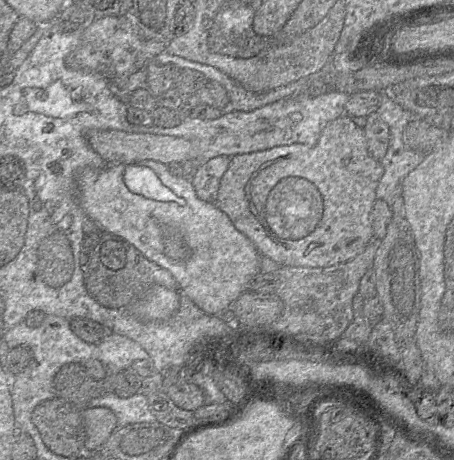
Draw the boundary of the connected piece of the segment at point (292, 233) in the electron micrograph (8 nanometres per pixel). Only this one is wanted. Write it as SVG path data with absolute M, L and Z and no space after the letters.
M343 114L326 125L314 146L295 143L232 156L228 168L221 178L215 204L228 216L234 227L255 245L262 256L274 260L281 266L329 267L352 260L374 240L371 213L377 199L376 188L383 173L384 168L380 161L375 160L368 151L364 130L358 127L350 116Z

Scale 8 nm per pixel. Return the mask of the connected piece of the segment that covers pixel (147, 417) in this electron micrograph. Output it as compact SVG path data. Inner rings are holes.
M109 392L92 399L87 407L110 409L116 417L117 427L158 421L149 408L147 397L142 393L136 393L128 398L120 398L113 392Z

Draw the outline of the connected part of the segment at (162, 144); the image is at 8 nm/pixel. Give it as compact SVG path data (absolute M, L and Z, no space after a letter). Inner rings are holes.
M89 129L85 139L91 148L101 156L107 164L135 163L144 160L154 160L165 165L186 160L196 161L196 151L193 143L182 137L159 135L152 133L131 133L121 130Z

